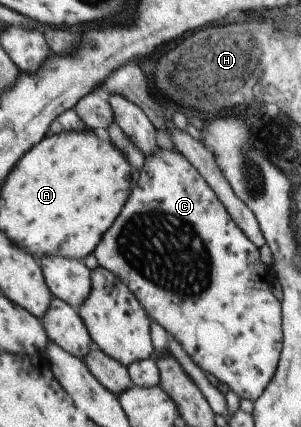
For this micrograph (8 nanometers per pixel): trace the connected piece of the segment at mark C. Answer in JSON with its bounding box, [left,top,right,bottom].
[94,150,282,402]

